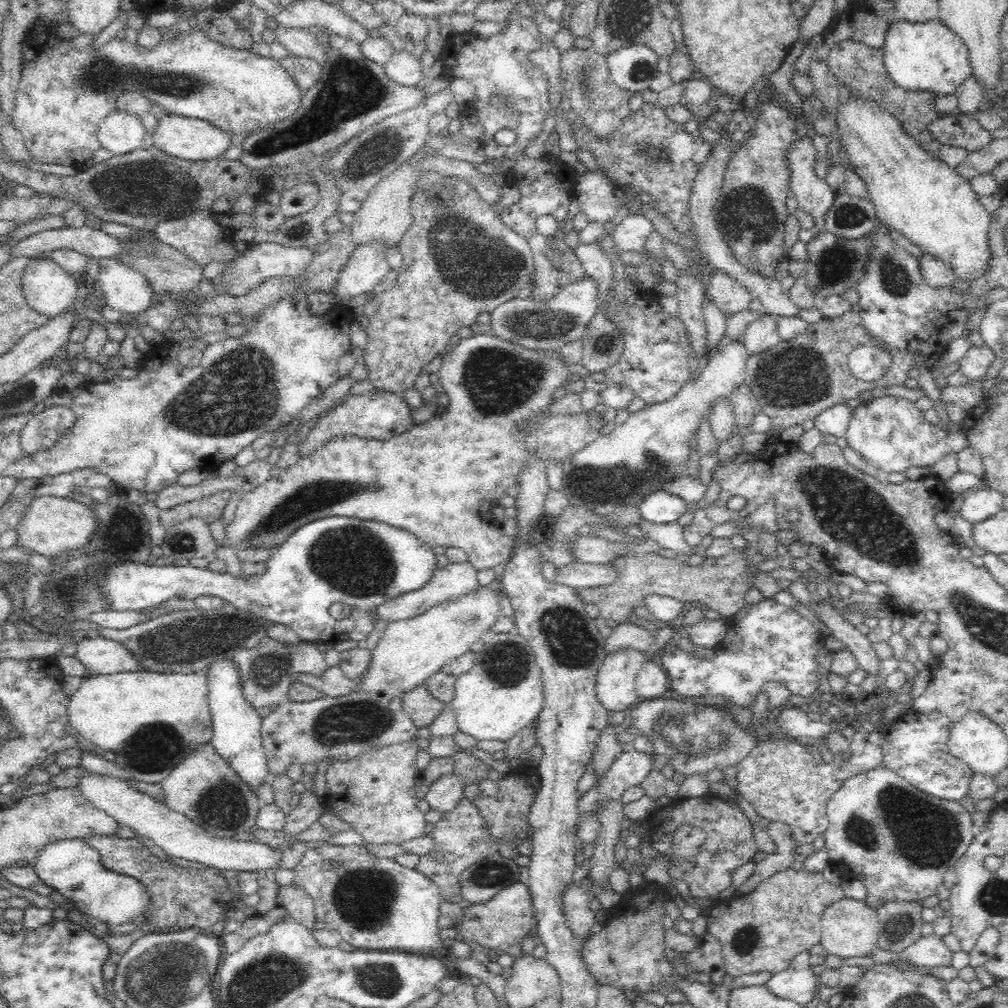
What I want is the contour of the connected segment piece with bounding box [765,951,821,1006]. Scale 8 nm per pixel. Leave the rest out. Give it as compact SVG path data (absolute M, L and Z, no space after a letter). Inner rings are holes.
M800 952L790 960L790 966L783 972L772 975L766 988L776 998L792 1000L799 1005L808 1004L814 996L816 987L821 987L819 978L810 968L810 952Z

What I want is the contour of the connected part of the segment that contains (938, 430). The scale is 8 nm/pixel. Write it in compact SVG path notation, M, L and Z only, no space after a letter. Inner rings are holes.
M884 395L872 398L869 401L861 402L852 410L851 419L847 431L845 432L847 446L850 446L856 454L860 454L861 458L866 460L869 466L887 472L889 474L905 474L908 468L924 468L931 467L938 462L948 451L959 453L966 445L969 444L963 430L958 432L945 432L941 426L932 425L924 419L924 412L916 407L914 401L905 398L897 398L896 396Z

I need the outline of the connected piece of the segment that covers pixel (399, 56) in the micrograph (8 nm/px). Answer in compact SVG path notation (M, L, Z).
M405 49L394 54L383 66L386 76L394 83L402 86L414 86L422 78L420 69L420 58L406 52Z

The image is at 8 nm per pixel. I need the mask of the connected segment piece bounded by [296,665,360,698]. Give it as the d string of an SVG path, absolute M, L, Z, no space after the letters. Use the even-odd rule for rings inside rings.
M339 665L328 667L325 673L320 676L298 674L296 679L309 688L318 691L322 697L339 698L360 690L360 683L352 681L351 678L346 678Z

